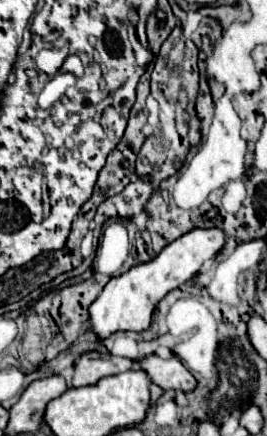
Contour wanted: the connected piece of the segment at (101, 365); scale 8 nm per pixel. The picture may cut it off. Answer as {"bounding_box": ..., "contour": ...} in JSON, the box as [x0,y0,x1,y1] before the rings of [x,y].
{"bounding_box":[71,355,133,387],"contour":[[[83,355],[81,359],[75,361],[75,373],[71,379],[73,387],[83,387],[83,385],[93,385],[101,377],[115,375],[121,371],[127,371],[133,367],[131,359],[123,357],[93,357],[93,355]]]}

